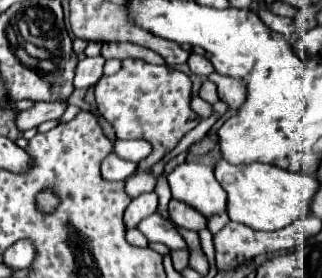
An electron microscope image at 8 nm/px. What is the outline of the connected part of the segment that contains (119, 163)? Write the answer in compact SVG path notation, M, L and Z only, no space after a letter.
M112 149L112 153L102 161L102 177L106 181L122 181L130 173L134 173L136 167L138 167L136 163L118 157L118 153Z

